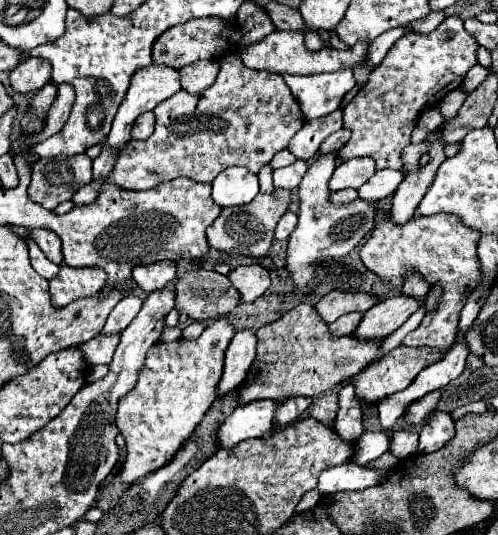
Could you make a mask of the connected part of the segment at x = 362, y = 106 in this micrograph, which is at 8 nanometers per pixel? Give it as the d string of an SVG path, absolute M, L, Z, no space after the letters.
M459 16L445 18L429 36L401 36L379 68L371 72L367 86L343 108L343 128L351 130L351 138L337 156L341 160L369 156L375 160L377 170L401 170L401 152L411 142L411 132L419 116L425 110L439 106L447 92L461 86L469 68L477 64L477 48L477 40L463 28Z

